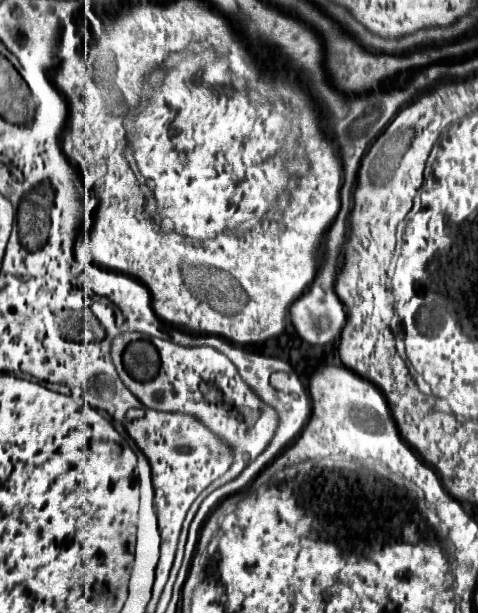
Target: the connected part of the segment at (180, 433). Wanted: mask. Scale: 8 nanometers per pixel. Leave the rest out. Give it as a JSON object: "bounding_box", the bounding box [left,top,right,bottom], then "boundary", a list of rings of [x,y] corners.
{"bounding_box":[126,408,232,542],"boundary":[[[144,408],[144,416],[128,422],[126,432],[138,444],[152,466],[152,484],[154,484],[154,504],[158,512],[160,536],[164,542],[164,534],[176,532],[180,536],[182,522],[186,518],[188,508],[198,498],[198,494],[210,486],[218,476],[222,476],[232,464],[232,450],[210,430],[204,428],[196,418],[184,414],[164,414],[158,410]]]}

